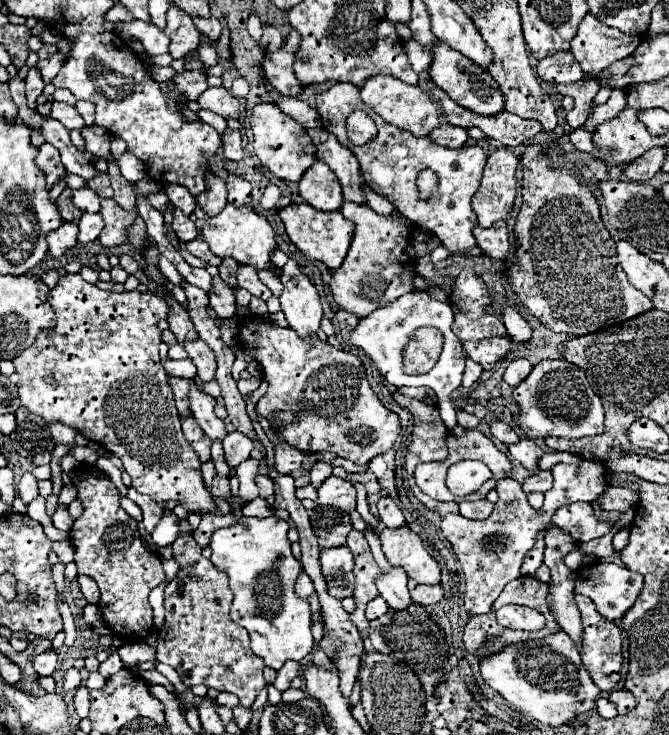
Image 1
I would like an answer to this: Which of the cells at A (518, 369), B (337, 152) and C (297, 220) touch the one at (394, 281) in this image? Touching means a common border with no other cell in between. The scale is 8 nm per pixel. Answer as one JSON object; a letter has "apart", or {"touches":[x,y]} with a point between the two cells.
{"A":"apart","B":{"touches":[355,202]},"C":{"touches":[352,238]}}

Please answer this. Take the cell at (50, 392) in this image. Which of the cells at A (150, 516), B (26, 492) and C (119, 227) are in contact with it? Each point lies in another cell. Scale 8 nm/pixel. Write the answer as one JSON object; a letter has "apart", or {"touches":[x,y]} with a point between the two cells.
{"A":{"touches":[145,494]},"B":"apart","C":"apart"}

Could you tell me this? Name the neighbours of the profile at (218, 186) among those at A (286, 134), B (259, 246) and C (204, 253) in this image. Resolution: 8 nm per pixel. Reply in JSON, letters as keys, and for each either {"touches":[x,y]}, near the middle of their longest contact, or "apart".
{"A":"apart","B":{"touches":[218,212]},"C":"apart"}

